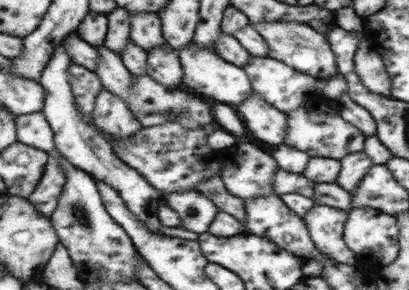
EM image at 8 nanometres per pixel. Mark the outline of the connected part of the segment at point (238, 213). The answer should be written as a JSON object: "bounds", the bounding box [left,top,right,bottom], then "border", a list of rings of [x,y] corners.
{"bounds":[195,174,246,231],"border":[[[216,174],[210,176],[206,181],[201,181],[195,189],[209,197],[219,211],[229,213],[233,215],[234,219],[238,219],[242,223],[244,231],[246,231],[245,200],[232,195],[225,188],[220,176]]]}

